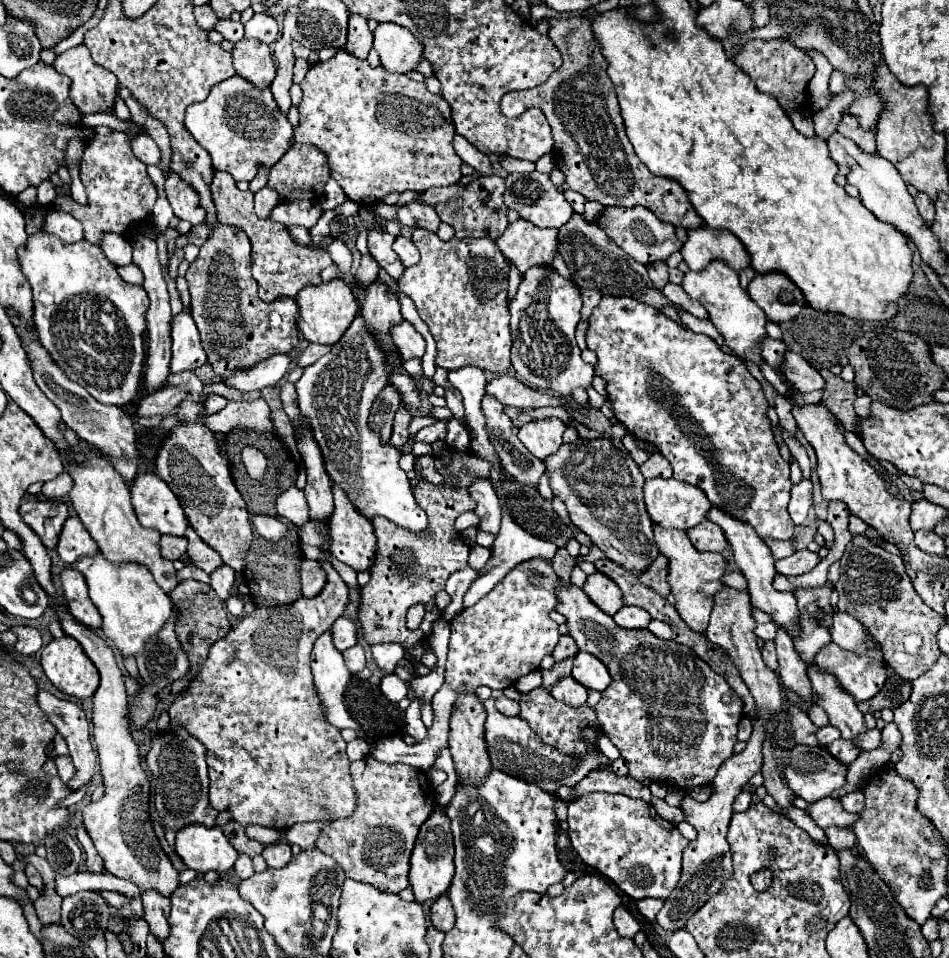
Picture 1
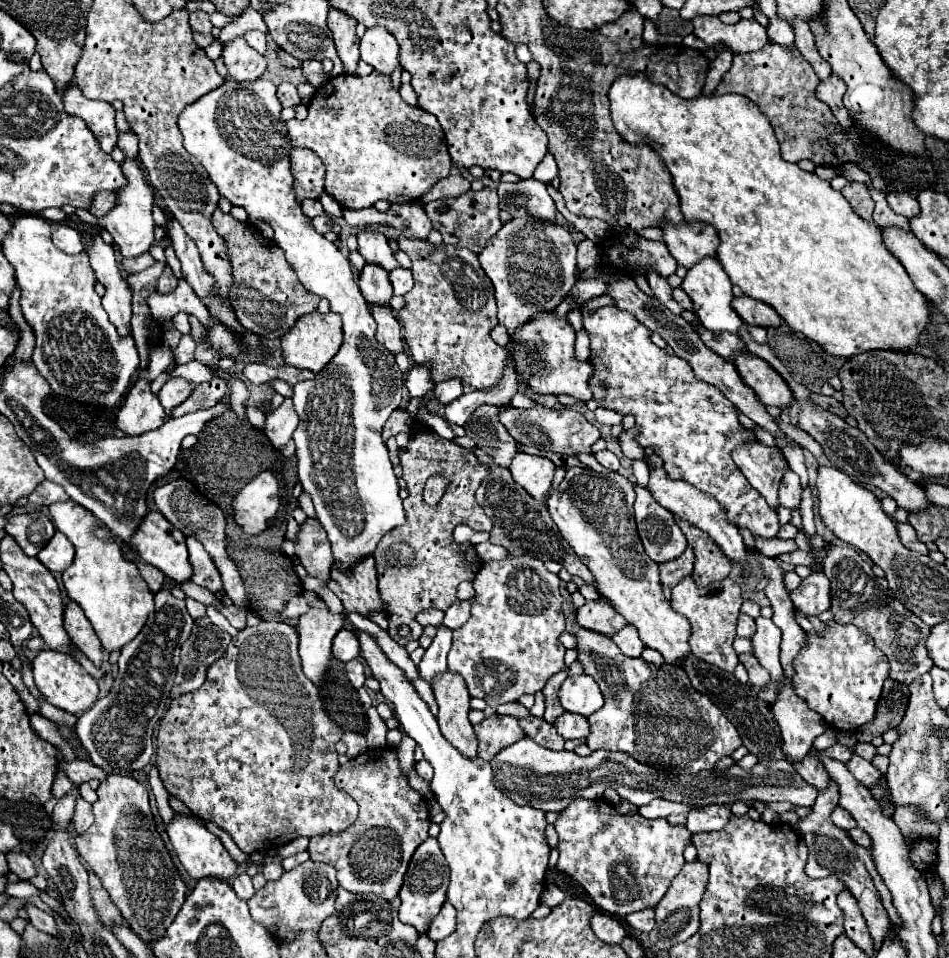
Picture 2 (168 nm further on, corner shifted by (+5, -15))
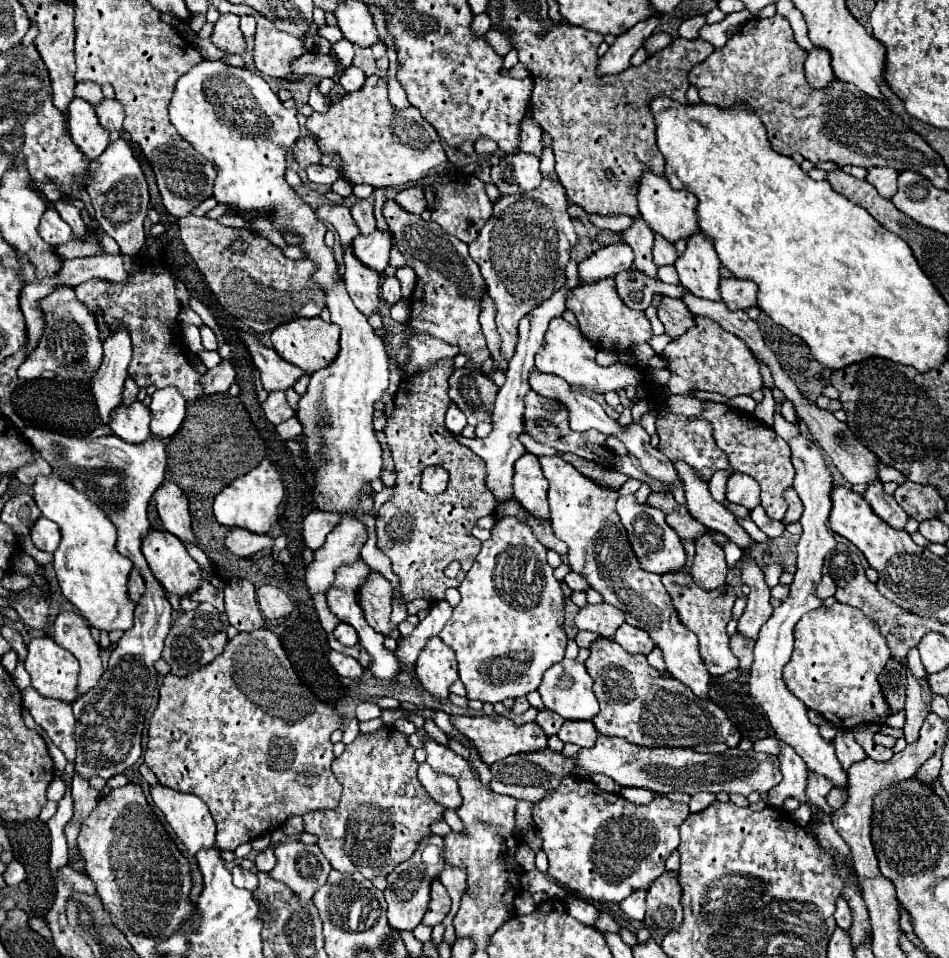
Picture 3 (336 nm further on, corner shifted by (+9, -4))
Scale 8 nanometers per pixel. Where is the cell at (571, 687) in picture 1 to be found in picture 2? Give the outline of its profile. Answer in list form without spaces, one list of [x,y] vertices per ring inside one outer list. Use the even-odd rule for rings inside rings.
[[[564,713],[558,721],[556,721],[556,729],[558,733],[568,741],[568,739],[586,739],[590,733],[588,727],[588,719],[582,715],[574,715],[574,713]]]

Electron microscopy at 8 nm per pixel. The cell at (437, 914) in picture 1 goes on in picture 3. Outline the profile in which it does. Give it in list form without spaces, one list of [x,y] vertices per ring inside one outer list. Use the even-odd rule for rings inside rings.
[[[434,880],[432,884],[432,900],[428,906],[428,912],[424,914],[422,924],[426,926],[436,926],[444,920],[444,916],[450,912],[450,896],[440,880]]]

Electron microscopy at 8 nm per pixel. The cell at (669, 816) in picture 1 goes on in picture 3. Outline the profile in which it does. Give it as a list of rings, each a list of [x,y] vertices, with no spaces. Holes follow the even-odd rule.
[[[710,792],[694,794],[692,800],[690,800],[690,812],[702,812],[702,810],[706,810],[714,800],[716,800],[716,796],[710,794]]]

